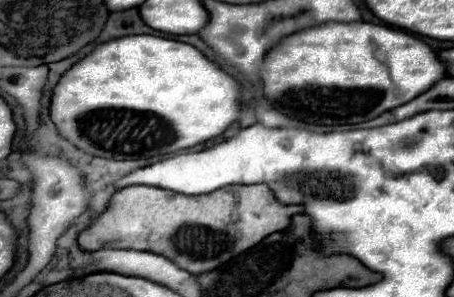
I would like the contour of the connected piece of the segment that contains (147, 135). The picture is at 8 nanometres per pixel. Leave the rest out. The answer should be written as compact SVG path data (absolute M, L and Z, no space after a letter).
M151 34L123 36L99 44L59 78L55 96L51 96L49 116L59 134L87 154L115 160L131 160L135 156L153 158L161 154L141 152L171 154L223 134L225 128L239 118L239 86L191 44Z

